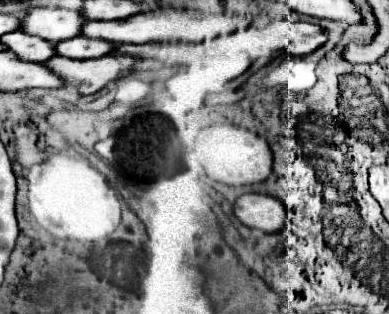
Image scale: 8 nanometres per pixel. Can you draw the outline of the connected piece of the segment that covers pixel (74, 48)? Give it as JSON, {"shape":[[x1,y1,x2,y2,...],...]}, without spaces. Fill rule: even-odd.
{"shape":[[74,36,70,40,62,40,54,44,54,50,58,50,58,56,72,58,72,60,88,60,88,58,100,58,108,54,114,48,110,42,102,40,90,40,84,36]]}

